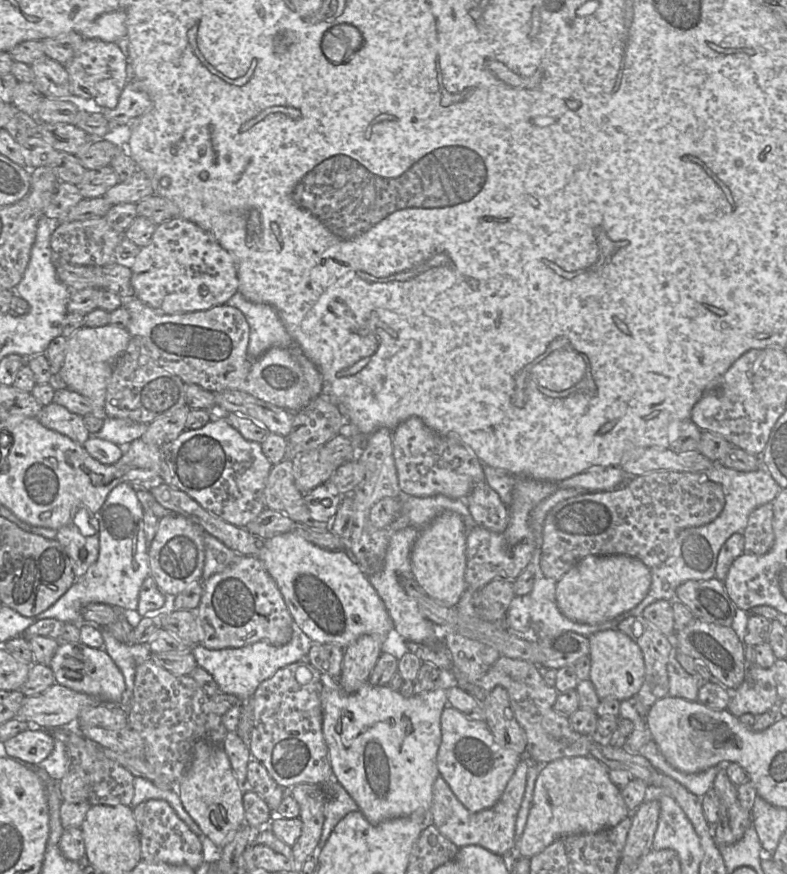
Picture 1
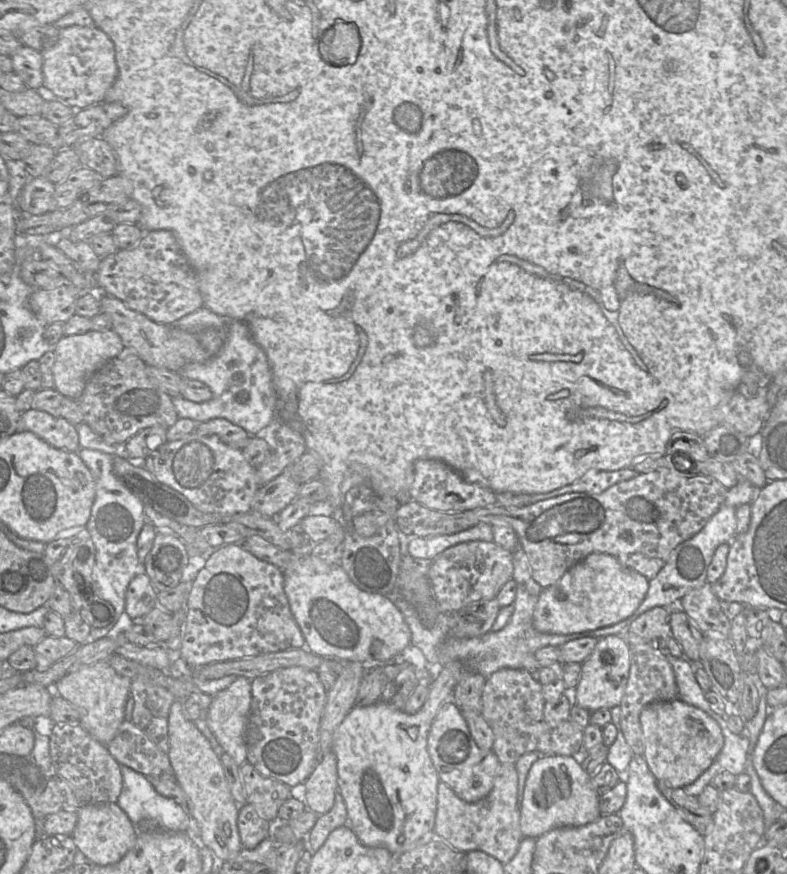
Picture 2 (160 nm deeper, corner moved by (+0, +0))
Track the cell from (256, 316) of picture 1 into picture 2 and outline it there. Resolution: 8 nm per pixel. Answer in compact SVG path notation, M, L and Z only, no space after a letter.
M234 318L226 324L226 338L216 355L204 362L190 362L177 373L182 378L198 380L206 384L212 392L212 398L205 402L192 402L182 397L171 397L178 418L189 418L198 423L215 418L224 418L243 428L251 436L261 432L276 419L278 397L273 384L272 368L264 350L253 340L247 325Z

